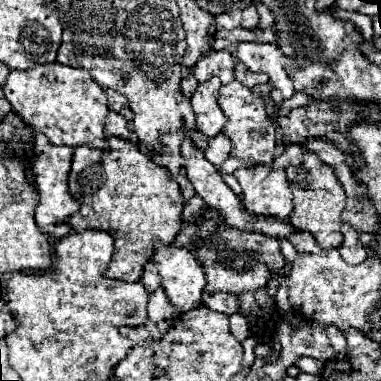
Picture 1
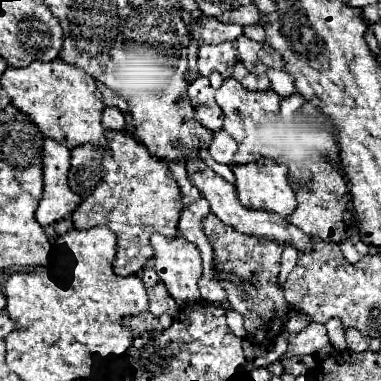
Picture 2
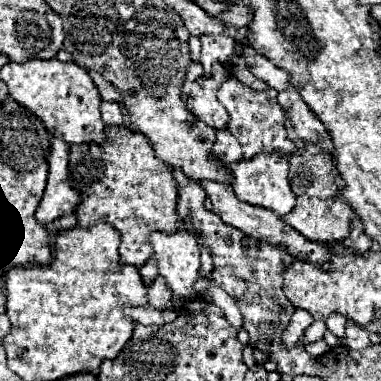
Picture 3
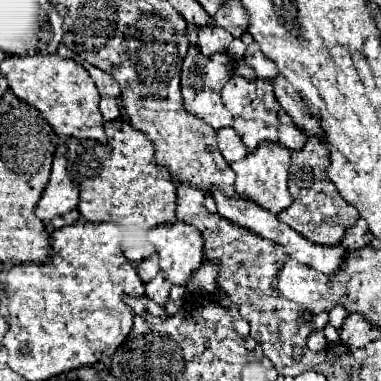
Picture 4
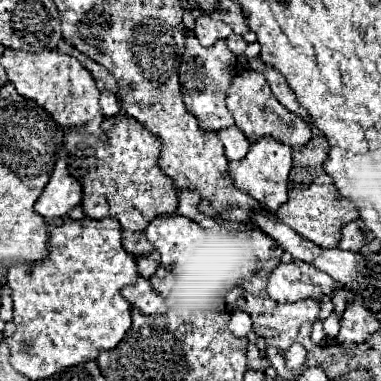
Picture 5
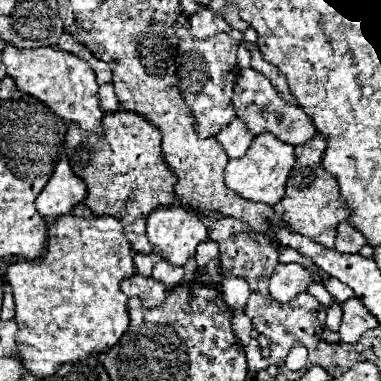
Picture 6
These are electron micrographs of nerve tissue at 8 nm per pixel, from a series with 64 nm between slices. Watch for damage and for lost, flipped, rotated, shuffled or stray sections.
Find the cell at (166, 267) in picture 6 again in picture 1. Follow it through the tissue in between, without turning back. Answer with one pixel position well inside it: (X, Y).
(160, 309)

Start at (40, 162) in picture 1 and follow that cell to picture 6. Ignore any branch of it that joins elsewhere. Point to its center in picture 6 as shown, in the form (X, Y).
(65, 190)

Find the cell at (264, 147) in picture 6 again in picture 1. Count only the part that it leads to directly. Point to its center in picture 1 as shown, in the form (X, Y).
(266, 193)

